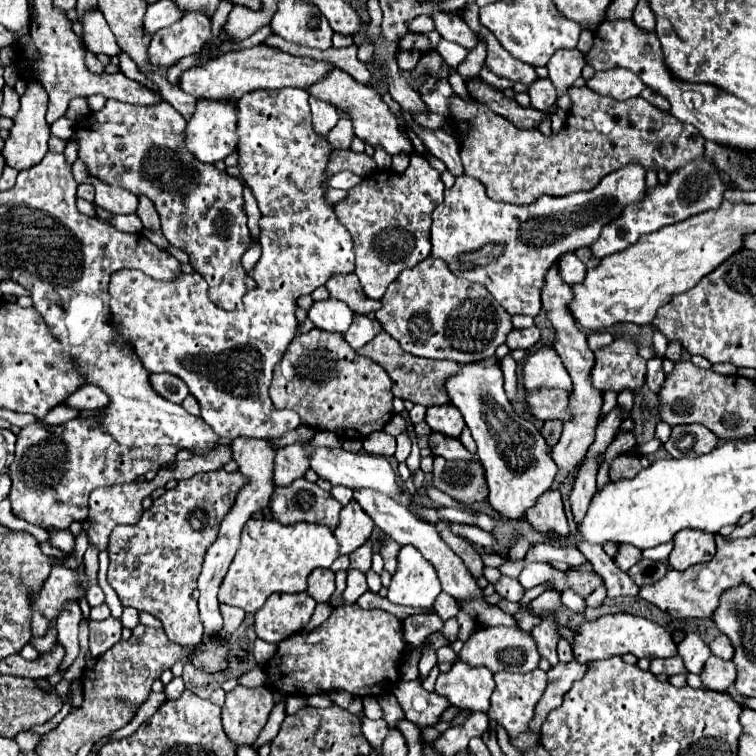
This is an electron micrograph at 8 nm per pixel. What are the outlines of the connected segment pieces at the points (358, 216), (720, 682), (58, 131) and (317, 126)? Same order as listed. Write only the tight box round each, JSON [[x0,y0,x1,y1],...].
[[334,154,444,300],[700,656,736,690],[50,118,74,140],[308,98,338,134]]

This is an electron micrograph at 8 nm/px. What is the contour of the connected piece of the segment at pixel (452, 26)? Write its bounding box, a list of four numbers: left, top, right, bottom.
[434,14,478,50]

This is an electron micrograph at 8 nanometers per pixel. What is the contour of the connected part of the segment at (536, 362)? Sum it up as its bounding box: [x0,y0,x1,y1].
[522,348,572,390]

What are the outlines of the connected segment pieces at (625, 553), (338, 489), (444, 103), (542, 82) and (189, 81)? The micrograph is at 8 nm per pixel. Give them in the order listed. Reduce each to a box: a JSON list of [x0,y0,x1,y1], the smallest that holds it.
[[614,546,642,572],[330,486,352,506],[422,78,454,118],[528,78,556,110],[180,44,334,100]]

